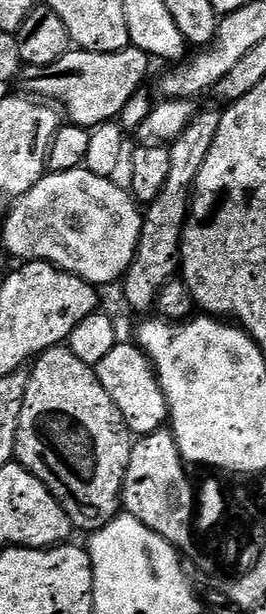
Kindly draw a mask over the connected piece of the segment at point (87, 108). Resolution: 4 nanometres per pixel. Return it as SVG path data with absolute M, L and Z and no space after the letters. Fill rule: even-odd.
M133 46L117 53L72 49L66 51L57 61L53 61L53 65L27 67L22 72L21 82L23 81L23 87L27 90L24 92L58 105L65 115L67 110L66 118L70 122L79 127L94 129L102 123L118 120L131 95L147 81L147 70L151 64L153 59Z

